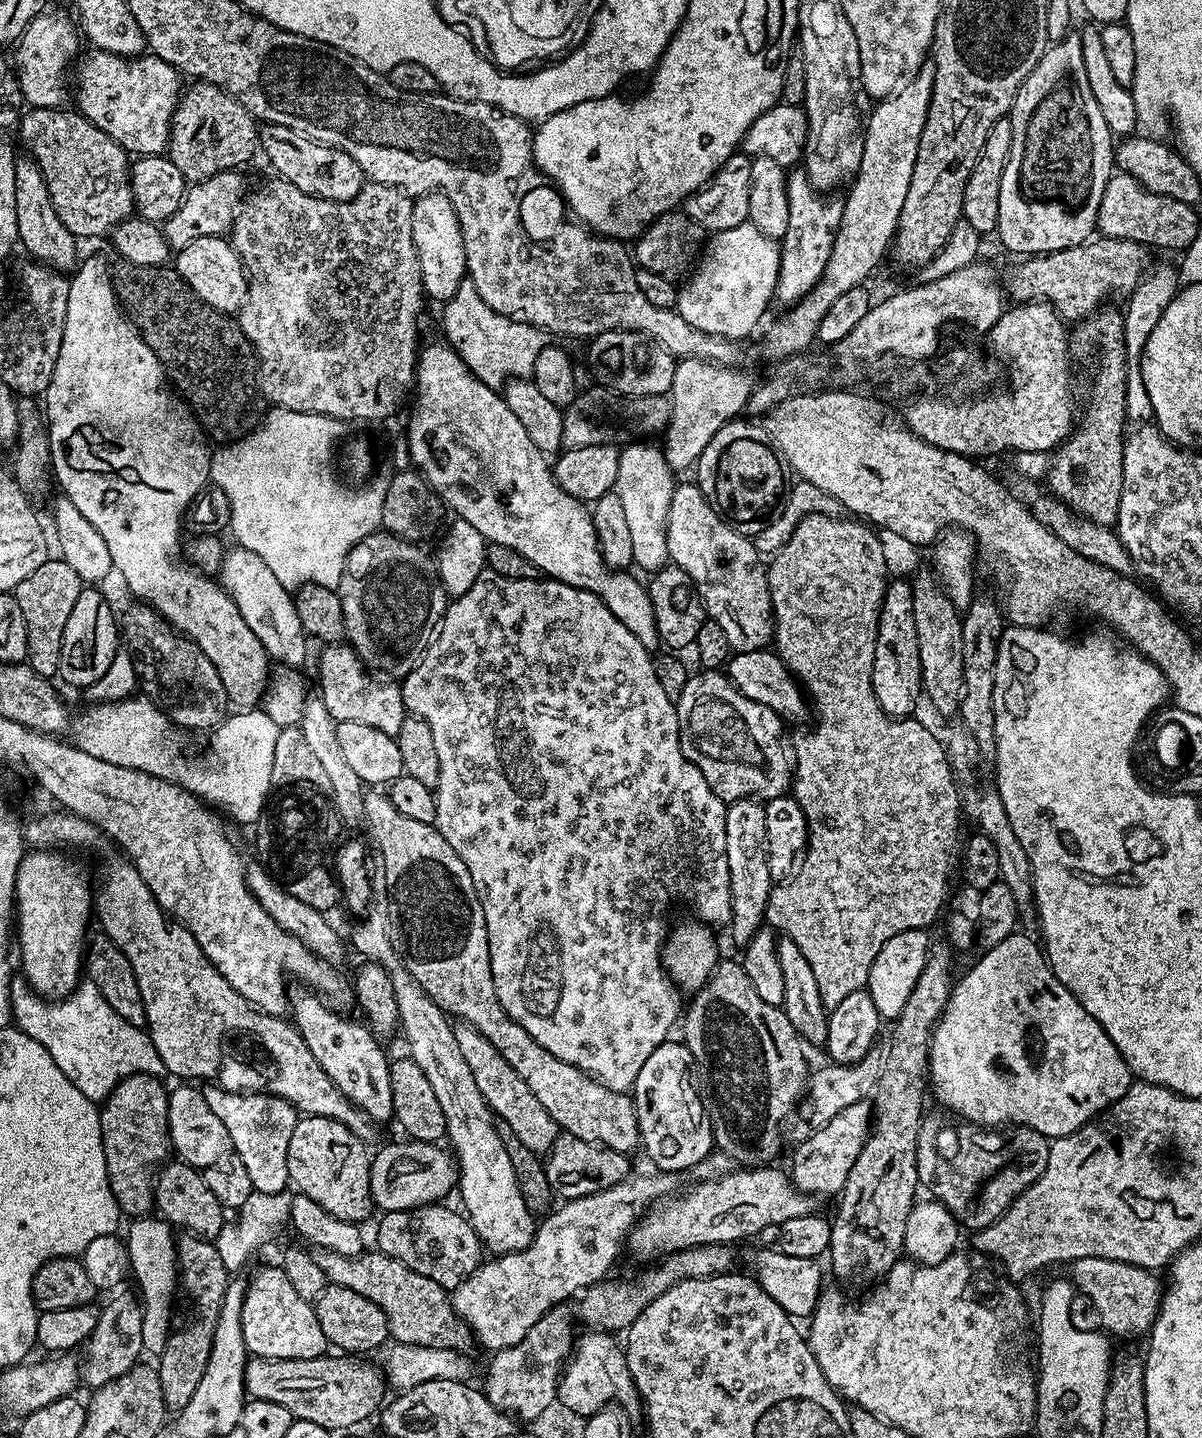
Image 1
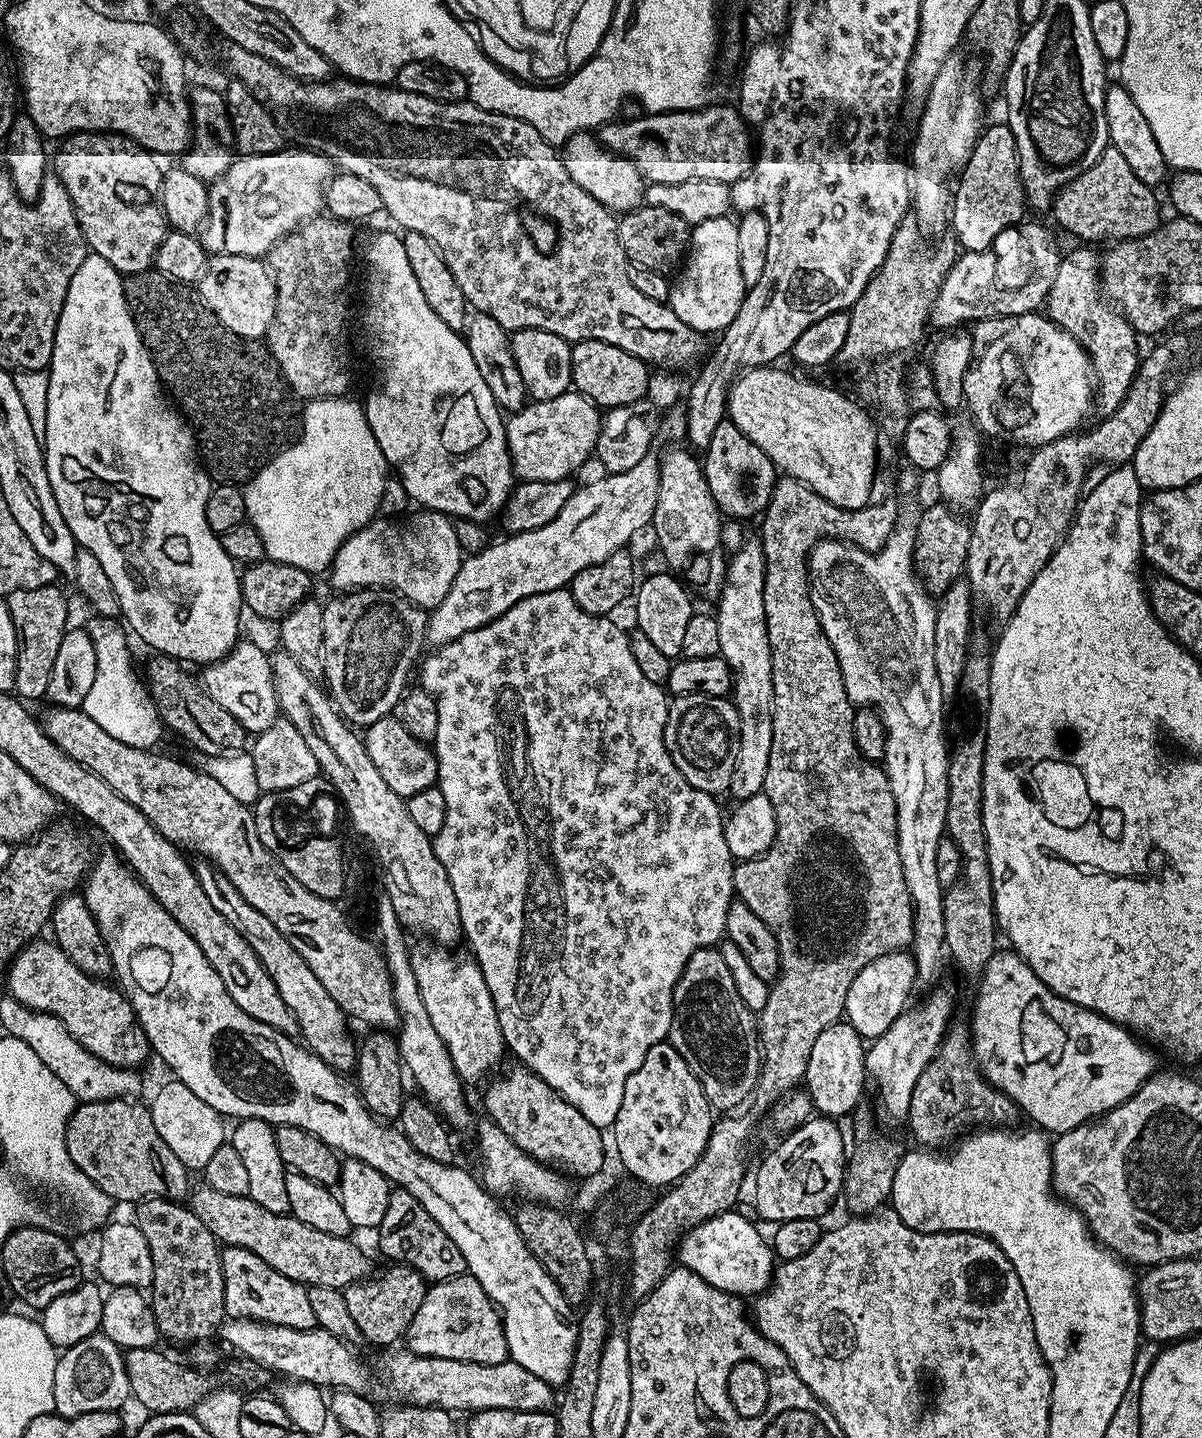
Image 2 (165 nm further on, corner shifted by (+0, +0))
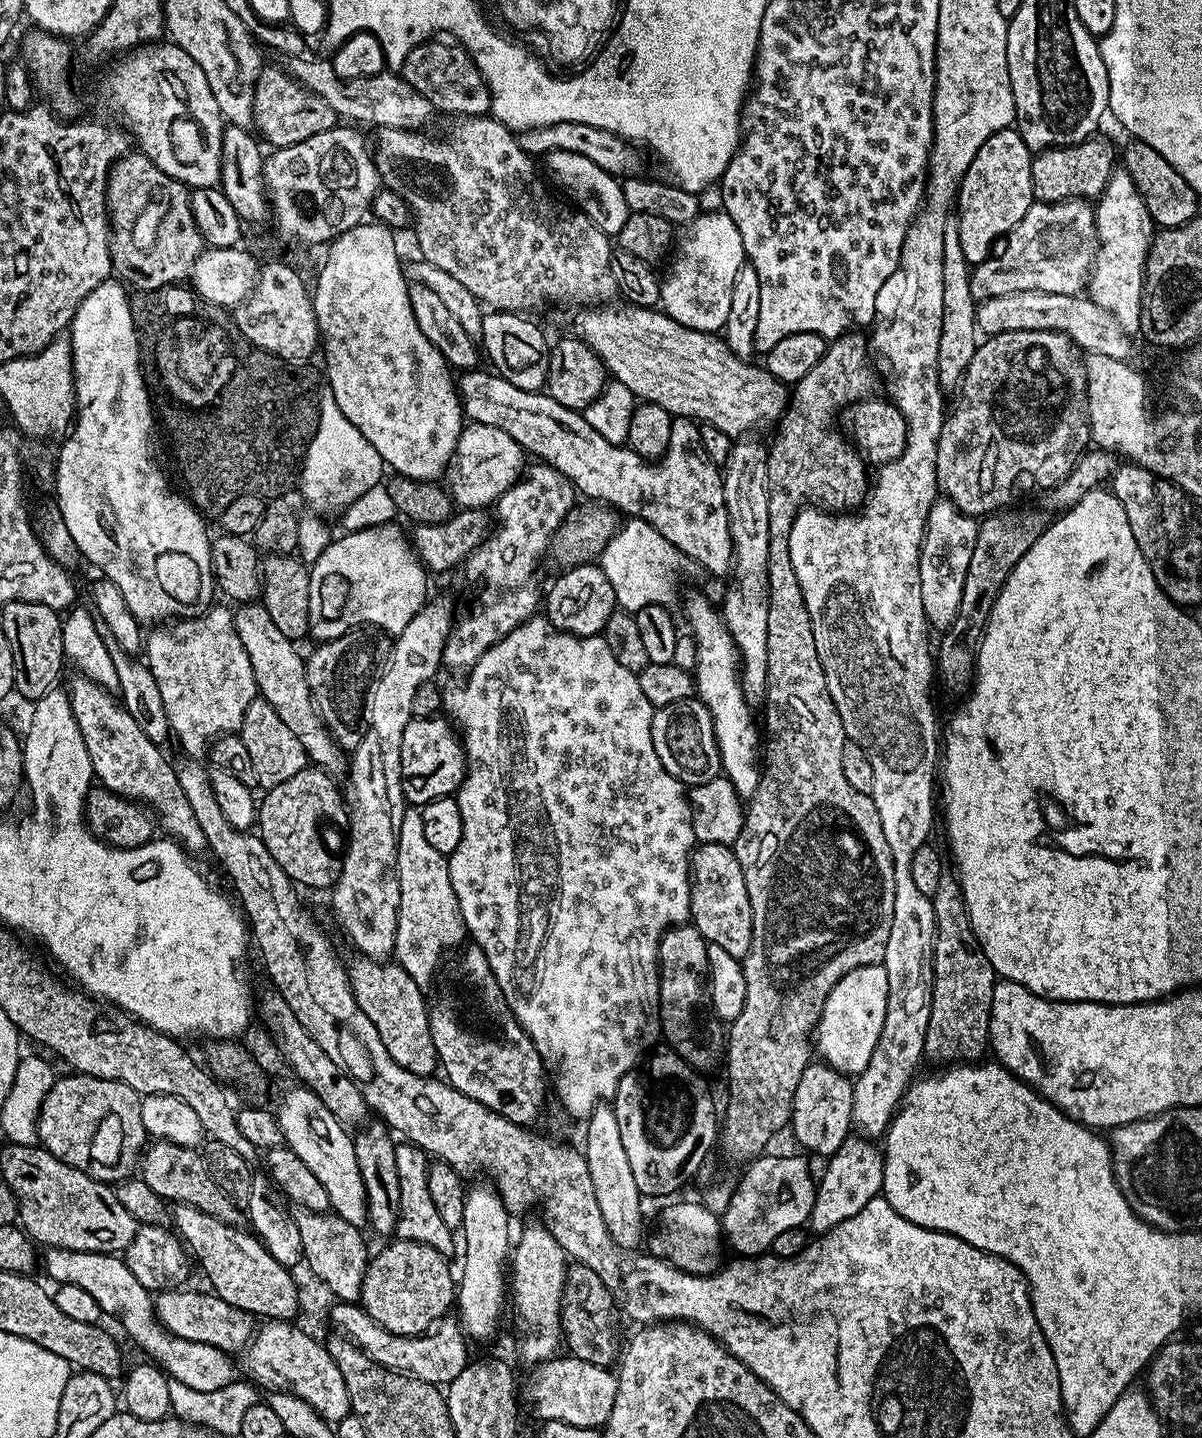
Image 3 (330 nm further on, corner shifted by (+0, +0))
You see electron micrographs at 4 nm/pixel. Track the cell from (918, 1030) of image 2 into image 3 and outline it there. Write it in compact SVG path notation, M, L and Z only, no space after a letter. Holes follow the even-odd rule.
M850 1134L838 1146L832 1156L827 1157L824 1173L819 1173L816 1185L816 1201L808 1215L807 1227L816 1234L834 1230L846 1218L854 1218L870 1198L881 1195L884 1187L884 1154L875 1143L859 1134Z

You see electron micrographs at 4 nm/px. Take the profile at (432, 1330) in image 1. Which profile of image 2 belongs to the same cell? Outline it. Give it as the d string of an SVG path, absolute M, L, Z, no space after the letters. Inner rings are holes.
M203 1182L197 1184L197 1188L195 1185L190 1192L190 1207L216 1241L230 1248L241 1248L250 1250L250 1254L258 1254L266 1266L274 1266L278 1274L286 1274L286 1278L294 1282L305 1286L340 1288L357 1284L373 1271L367 1254L348 1236L322 1234L322 1230L314 1230L290 1214L258 1206L258 1202L254 1202L248 1195L222 1194L214 1190L214 1186Z

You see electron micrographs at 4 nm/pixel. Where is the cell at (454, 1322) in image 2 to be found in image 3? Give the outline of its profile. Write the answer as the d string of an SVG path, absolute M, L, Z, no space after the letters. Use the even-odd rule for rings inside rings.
M336 1302L331 1308L330 1324L337 1333L343 1334L355 1342L374 1362L395 1372L403 1372L406 1376L413 1376L427 1384L446 1386L470 1362L468 1344L464 1329L455 1319L445 1318L435 1328L422 1336L395 1336L390 1334L370 1314L366 1314L359 1303ZM336 1327L336 1328L334 1328ZM468 1343L468 1344L467 1344Z

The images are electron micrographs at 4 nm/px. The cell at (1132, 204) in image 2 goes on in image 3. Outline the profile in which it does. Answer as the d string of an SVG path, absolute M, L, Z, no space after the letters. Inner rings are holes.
M1101 134L1065 148L1045 148L1037 151L1032 158L1032 195L1041 204L1059 204L1073 198L1096 198L1104 191L1106 182L1112 177L1112 169L1118 164L1118 148Z

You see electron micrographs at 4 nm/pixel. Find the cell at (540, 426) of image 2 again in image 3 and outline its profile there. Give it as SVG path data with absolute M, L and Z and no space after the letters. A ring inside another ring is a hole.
M465 423L456 443L456 454L450 465L452 486L450 495L460 508L483 508L495 505L499 496L506 494L521 476L525 475L526 453L506 430L485 424Z

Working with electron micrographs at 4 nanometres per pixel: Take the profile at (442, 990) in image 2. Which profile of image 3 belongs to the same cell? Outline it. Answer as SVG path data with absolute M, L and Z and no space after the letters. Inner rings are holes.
M405 807L400 826L396 829L396 837L398 838L396 873L400 905L392 951L395 963L404 968L406 974L414 978L414 982L428 986L436 967L437 972L441 967L440 955L450 951L451 948L459 949L465 943L464 919L458 906L458 894L454 894L454 882L450 882L448 857L438 854L438 850L430 846L422 827L419 807Z

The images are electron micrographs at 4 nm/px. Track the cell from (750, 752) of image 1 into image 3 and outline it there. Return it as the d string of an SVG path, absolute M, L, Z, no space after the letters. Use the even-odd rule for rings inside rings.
M698 698L670 702L670 706L655 709L652 714L652 737L654 750L658 750L658 758L662 758L662 766L666 766L666 770L674 774L674 778L678 778L681 784L691 786L710 782L714 777L721 775L720 751L714 734L714 722L710 718L708 707Z

